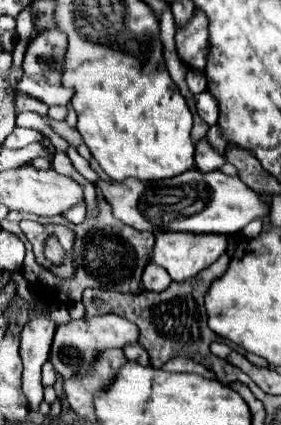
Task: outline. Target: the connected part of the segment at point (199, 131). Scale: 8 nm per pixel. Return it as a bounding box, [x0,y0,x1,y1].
[191,107,209,143]

